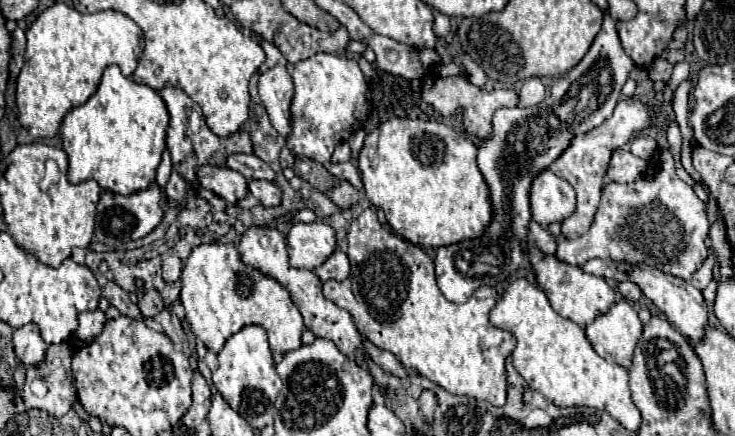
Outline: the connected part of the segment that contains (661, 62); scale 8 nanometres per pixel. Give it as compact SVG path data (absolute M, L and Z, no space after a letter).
M657 58L651 66L649 74L651 74L651 80L659 80L668 82L673 72L673 66L663 58Z

